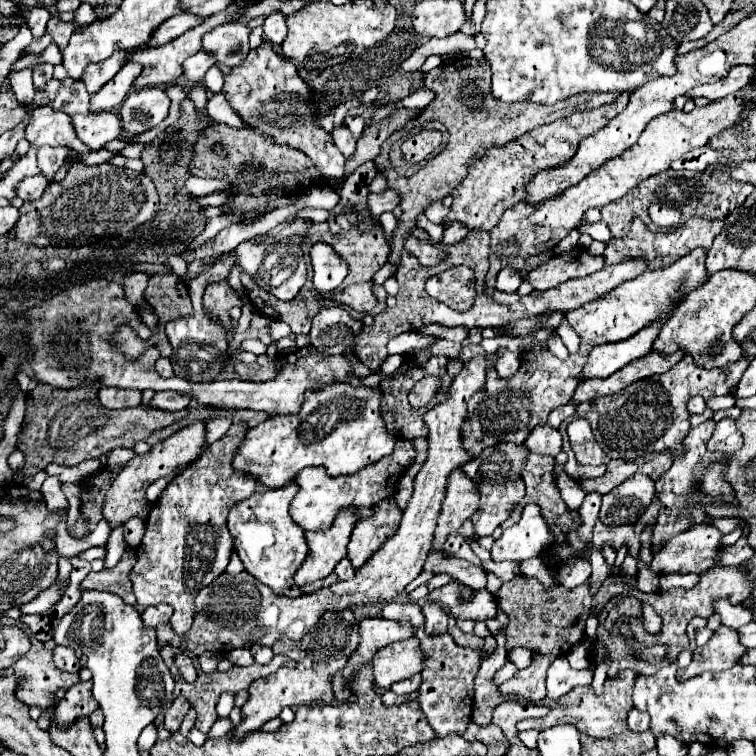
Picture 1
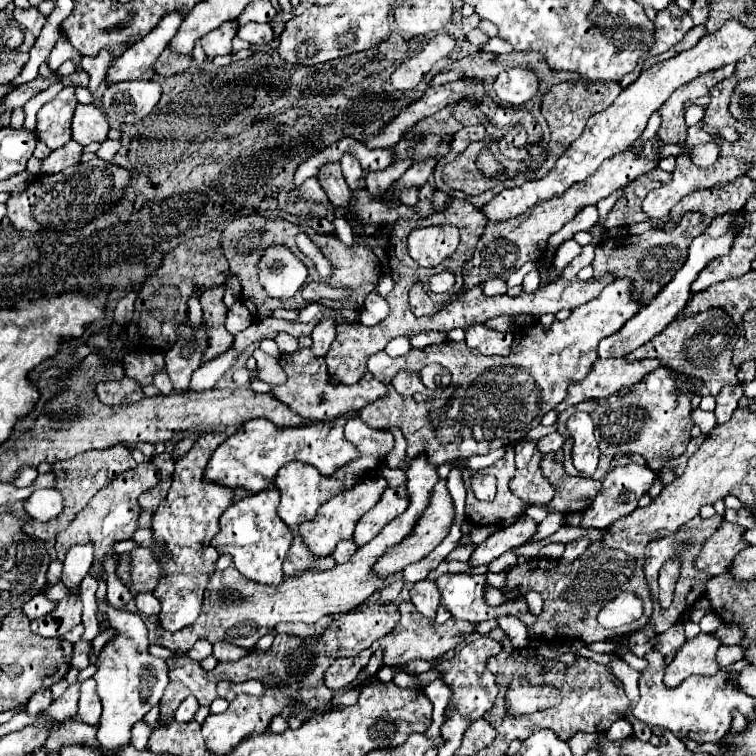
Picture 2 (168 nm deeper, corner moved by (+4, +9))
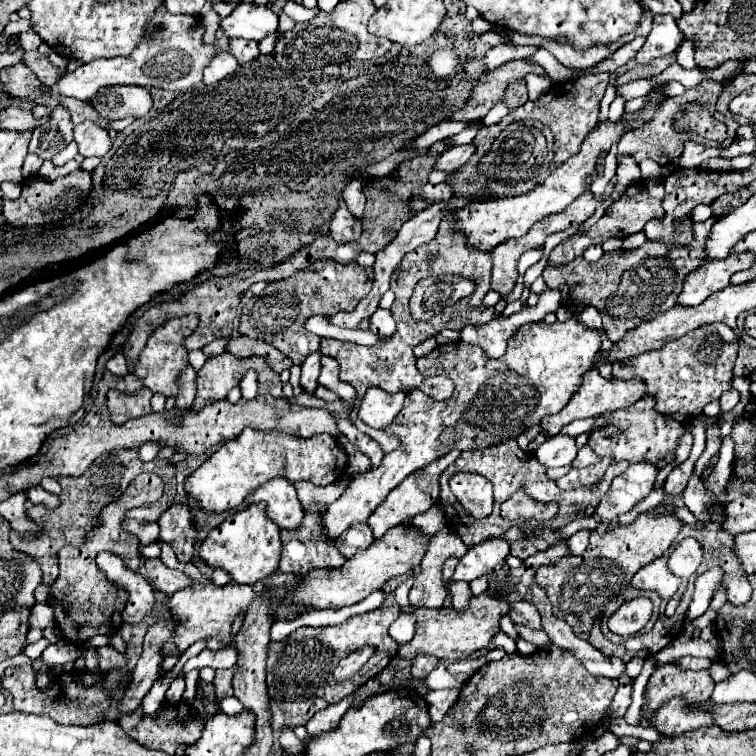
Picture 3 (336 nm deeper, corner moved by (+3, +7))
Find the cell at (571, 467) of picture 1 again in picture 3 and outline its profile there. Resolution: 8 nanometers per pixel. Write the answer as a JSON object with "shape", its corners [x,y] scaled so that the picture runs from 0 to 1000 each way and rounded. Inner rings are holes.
{"shape":[[[851,525],[845,533],[829,541],[816,541],[813,546],[800,546],[798,552],[808,554],[808,560],[803,560],[798,567],[779,570],[779,583],[776,583],[776,589],[790,599],[792,612],[779,615],[774,620],[755,620],[747,631],[737,634],[737,642],[742,647],[779,644],[784,639],[792,639],[800,620],[821,607],[832,607],[835,612],[861,612],[869,620],[877,620],[885,612],[890,612],[893,604],[890,599],[898,589],[898,578],[906,573],[906,565],[903,560],[872,546],[866,541],[866,525]]]}

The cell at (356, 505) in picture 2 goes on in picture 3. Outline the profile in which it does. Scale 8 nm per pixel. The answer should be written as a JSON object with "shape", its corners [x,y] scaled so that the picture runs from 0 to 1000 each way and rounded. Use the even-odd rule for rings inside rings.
{"shape":[[[755,419],[747,427],[729,427],[724,430],[721,425],[713,427],[697,427],[692,430],[676,448],[673,448],[673,464],[663,475],[647,475],[631,456],[620,456],[612,451],[594,454],[594,456],[581,456],[573,462],[573,496],[589,493],[597,499],[602,507],[602,520],[597,528],[575,533],[565,522],[538,522],[536,536],[528,544],[528,552],[517,562],[509,565],[515,575],[522,575],[530,581],[530,591],[525,597],[517,597],[507,604],[504,615],[499,620],[491,620],[488,626],[472,628],[456,652],[433,673],[425,679],[425,694],[427,694],[427,708],[433,713],[446,713],[454,702],[459,702],[470,689],[485,689],[488,681],[493,679],[496,671],[501,671],[515,649],[520,649],[536,631],[544,626],[560,620],[570,610],[581,607],[583,602],[594,599],[602,594],[602,589],[610,583],[610,597],[631,597],[642,594],[647,589],[660,589],[673,581],[684,581],[694,567],[713,562],[721,549],[739,546],[750,530],[758,525],[758,520],[766,515],[771,507],[771,493],[787,485],[790,467],[795,462],[795,438],[779,435],[771,430],[763,419]]]}

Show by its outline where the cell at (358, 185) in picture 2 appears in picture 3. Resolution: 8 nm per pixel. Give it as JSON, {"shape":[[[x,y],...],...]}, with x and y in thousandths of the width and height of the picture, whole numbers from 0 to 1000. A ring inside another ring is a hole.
{"shape":[[[467,234],[459,247],[454,250],[454,263],[459,269],[459,274],[464,276],[464,282],[478,290],[480,284],[480,274],[483,274],[483,261],[480,261],[480,237],[478,234]]]}

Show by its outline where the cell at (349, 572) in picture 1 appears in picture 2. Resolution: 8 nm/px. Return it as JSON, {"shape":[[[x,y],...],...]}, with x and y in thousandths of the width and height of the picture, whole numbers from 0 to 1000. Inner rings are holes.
{"shape":[[[455,713],[455,716],[450,716],[450,718],[444,721],[439,737],[444,739],[444,745],[458,745],[458,742],[468,734],[471,726],[474,726],[474,721],[468,718],[468,713]]]}

